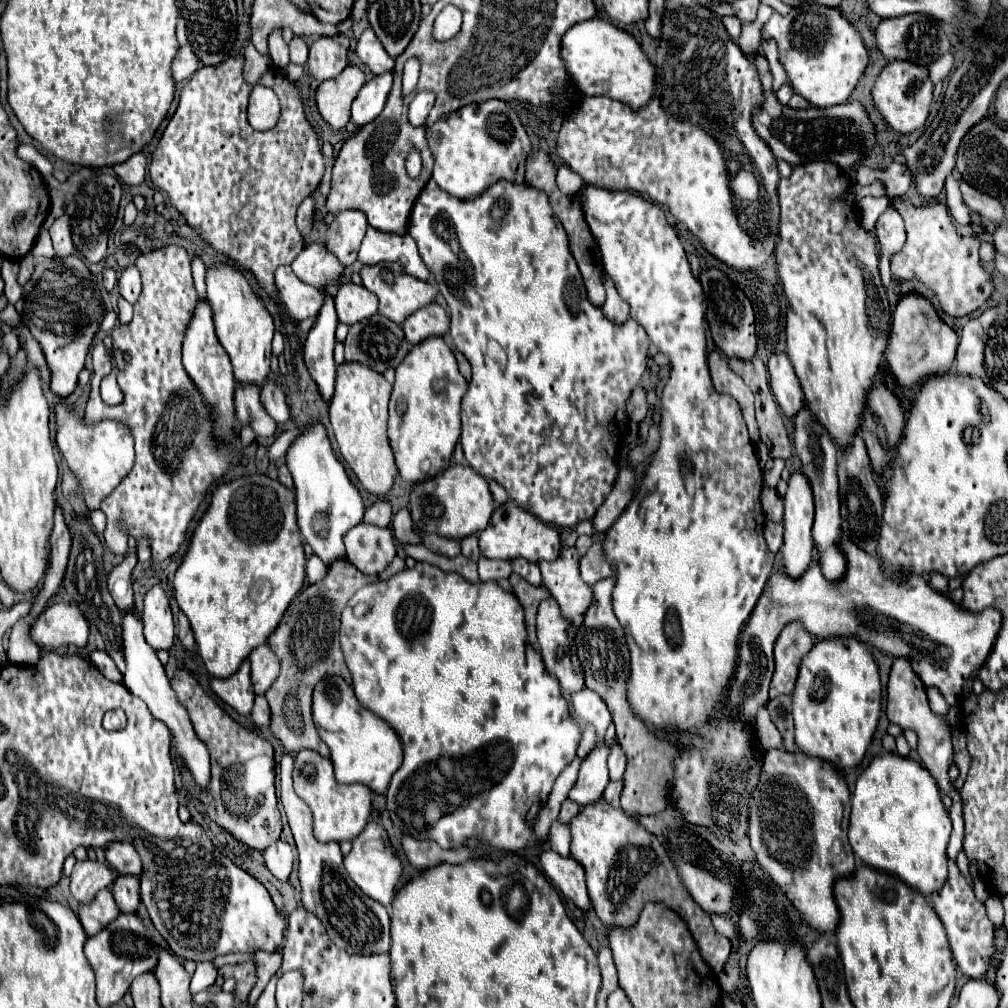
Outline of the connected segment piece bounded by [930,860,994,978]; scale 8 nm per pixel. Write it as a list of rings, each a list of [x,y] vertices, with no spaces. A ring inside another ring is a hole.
[[[948,860],[948,878],[944,886],[930,896],[930,902],[946,926],[946,934],[958,968],[970,978],[980,978],[988,970],[990,958],[994,956],[994,924],[988,918],[984,902],[974,896],[954,860]]]

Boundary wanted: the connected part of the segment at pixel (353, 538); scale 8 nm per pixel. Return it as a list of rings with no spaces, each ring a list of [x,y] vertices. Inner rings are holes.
[[[358,524],[344,536],[348,560],[364,574],[380,574],[396,556],[392,532],[370,524]]]

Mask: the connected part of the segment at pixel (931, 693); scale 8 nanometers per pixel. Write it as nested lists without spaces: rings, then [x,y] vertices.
[[[928,688],[928,700],[930,700],[930,708],[934,714],[938,714],[938,716],[948,714],[950,704],[944,700],[944,694],[938,692],[938,688]]]

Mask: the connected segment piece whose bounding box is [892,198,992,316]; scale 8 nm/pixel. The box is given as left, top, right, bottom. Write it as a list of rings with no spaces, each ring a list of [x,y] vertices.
[[[894,198],[892,204],[902,214],[908,236],[904,248],[892,260],[892,278],[920,278],[938,294],[942,310],[950,316],[966,316],[980,308],[992,294],[990,274],[980,266],[978,258],[980,240],[976,236],[960,236],[954,218],[940,202],[934,202],[938,206],[912,206],[906,198]]]

